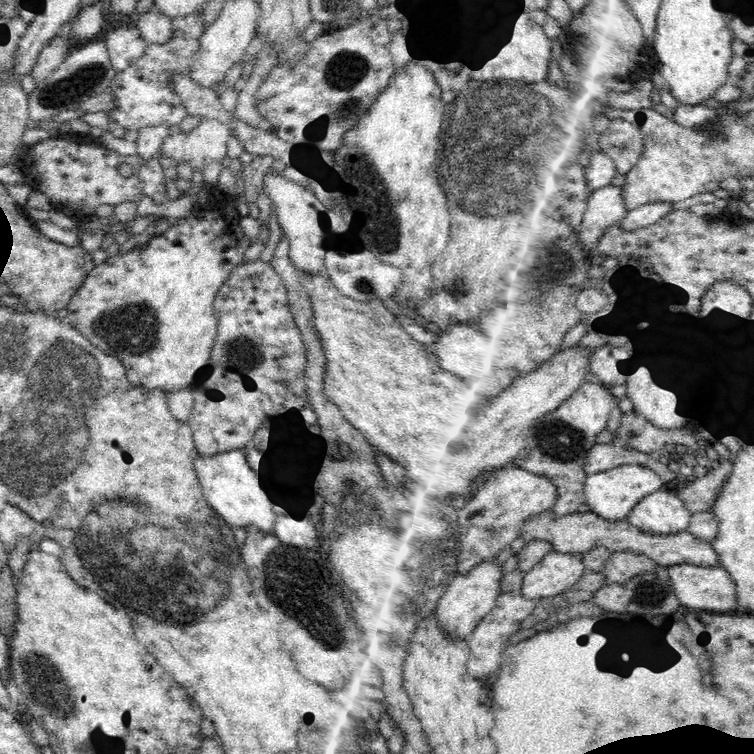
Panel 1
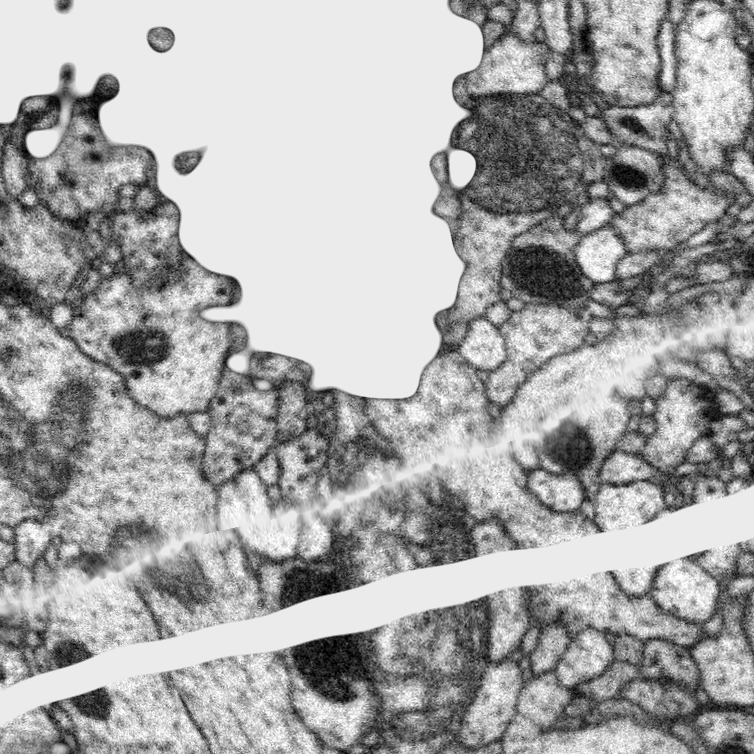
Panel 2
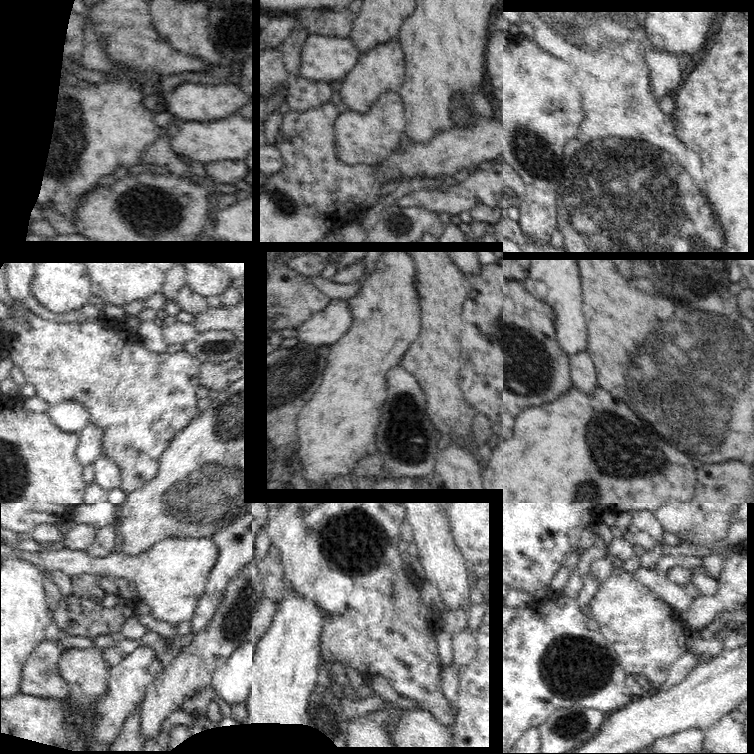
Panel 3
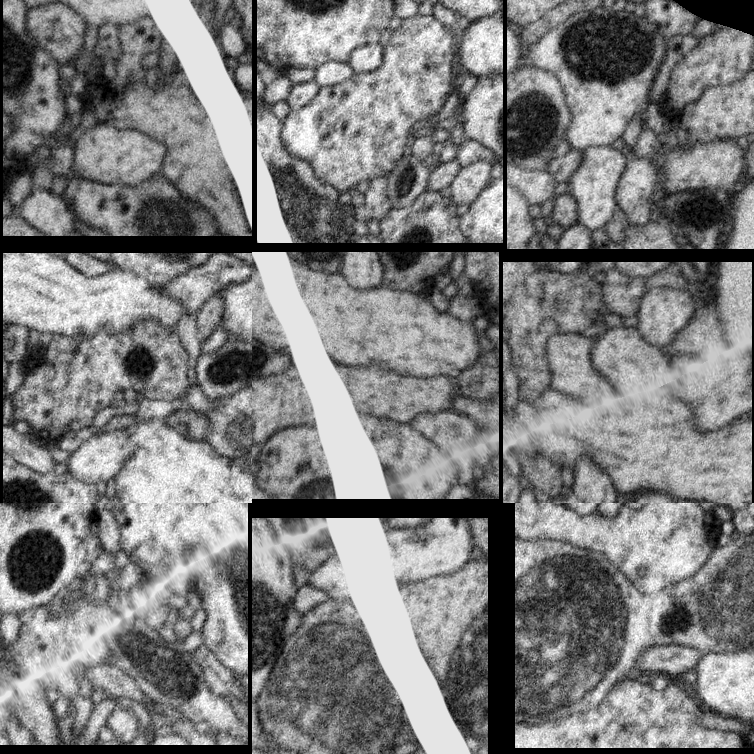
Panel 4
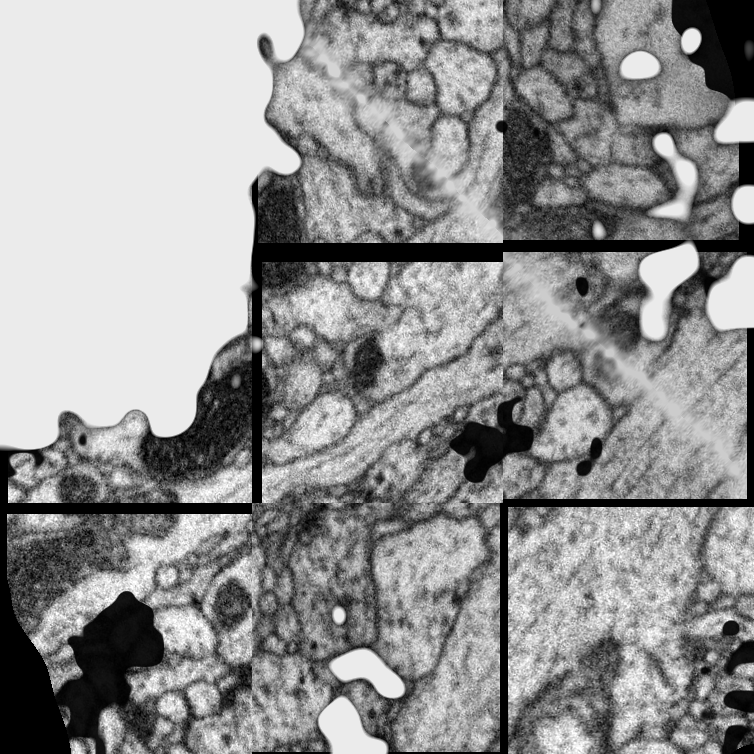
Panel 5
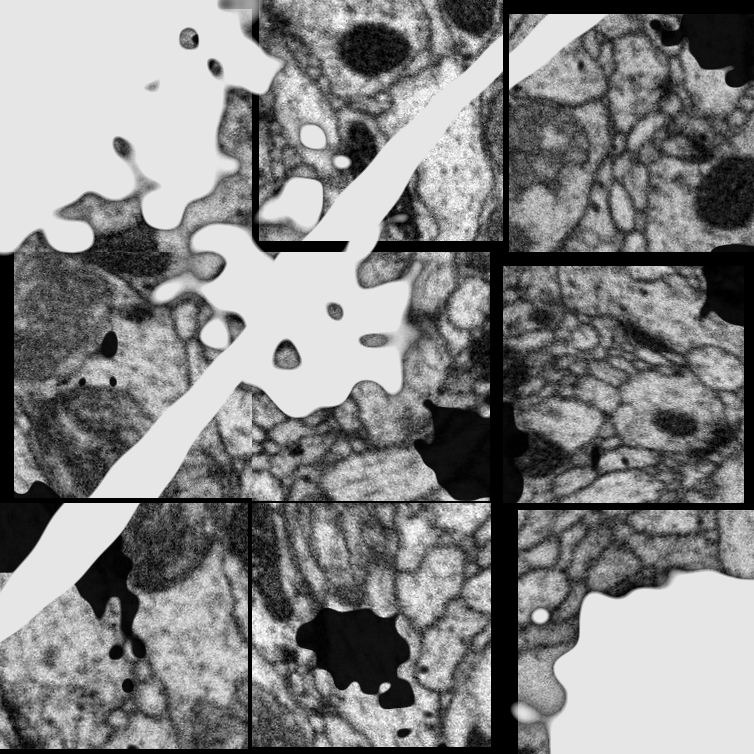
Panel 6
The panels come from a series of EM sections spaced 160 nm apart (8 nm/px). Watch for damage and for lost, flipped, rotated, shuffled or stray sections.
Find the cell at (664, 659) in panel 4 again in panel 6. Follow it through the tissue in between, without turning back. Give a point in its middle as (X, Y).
(151, 697)

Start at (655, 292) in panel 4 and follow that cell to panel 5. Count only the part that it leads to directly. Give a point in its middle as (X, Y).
(547, 94)

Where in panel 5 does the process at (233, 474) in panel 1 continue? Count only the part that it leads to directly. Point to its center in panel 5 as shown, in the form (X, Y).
(579, 421)

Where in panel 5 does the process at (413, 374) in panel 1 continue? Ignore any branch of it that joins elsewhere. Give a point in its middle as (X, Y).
(449, 292)

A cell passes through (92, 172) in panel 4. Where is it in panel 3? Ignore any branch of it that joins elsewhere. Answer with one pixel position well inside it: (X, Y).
(172, 575)

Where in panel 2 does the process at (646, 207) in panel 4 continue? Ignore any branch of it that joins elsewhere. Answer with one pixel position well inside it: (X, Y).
(681, 588)

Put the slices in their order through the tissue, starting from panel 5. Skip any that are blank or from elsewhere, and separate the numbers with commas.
5, 2, 1, 6, 3, 4

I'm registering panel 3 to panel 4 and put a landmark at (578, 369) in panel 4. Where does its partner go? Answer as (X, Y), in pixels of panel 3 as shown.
(381, 138)

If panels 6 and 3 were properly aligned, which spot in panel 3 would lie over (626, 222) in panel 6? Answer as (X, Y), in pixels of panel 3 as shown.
(109, 454)

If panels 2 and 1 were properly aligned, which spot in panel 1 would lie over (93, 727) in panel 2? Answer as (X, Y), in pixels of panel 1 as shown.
(66, 736)

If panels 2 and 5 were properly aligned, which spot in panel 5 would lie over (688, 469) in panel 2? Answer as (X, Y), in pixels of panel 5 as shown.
(400, 21)

